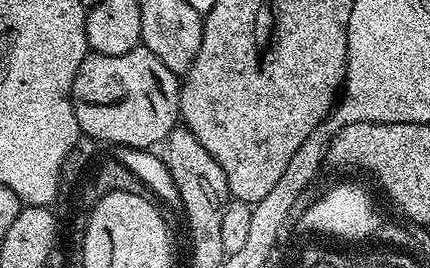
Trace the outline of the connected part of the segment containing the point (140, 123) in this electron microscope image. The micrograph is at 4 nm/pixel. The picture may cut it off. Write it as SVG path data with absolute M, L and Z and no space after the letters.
M142 44L130 52L122 52L122 56L89 52L72 85L72 107L80 133L98 144L109 142L112 148L159 147L180 122L181 85L181 79Z

